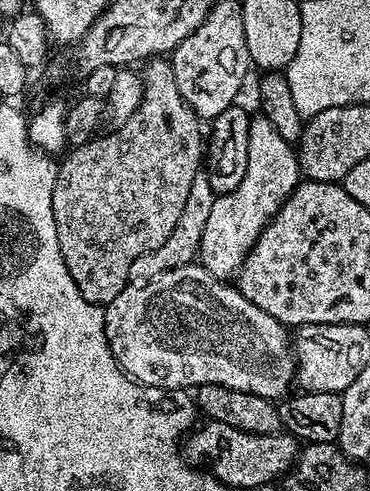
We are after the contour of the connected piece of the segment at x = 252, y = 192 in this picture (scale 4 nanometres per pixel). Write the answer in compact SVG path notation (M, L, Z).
M266 117L252 118L249 151L246 155L246 176L242 176L242 184L238 184L234 192L215 195L208 202L206 228L202 228L199 265L221 280L231 279L231 274L232 277L239 275L240 265L254 248L258 236L302 181L297 151L282 138Z

